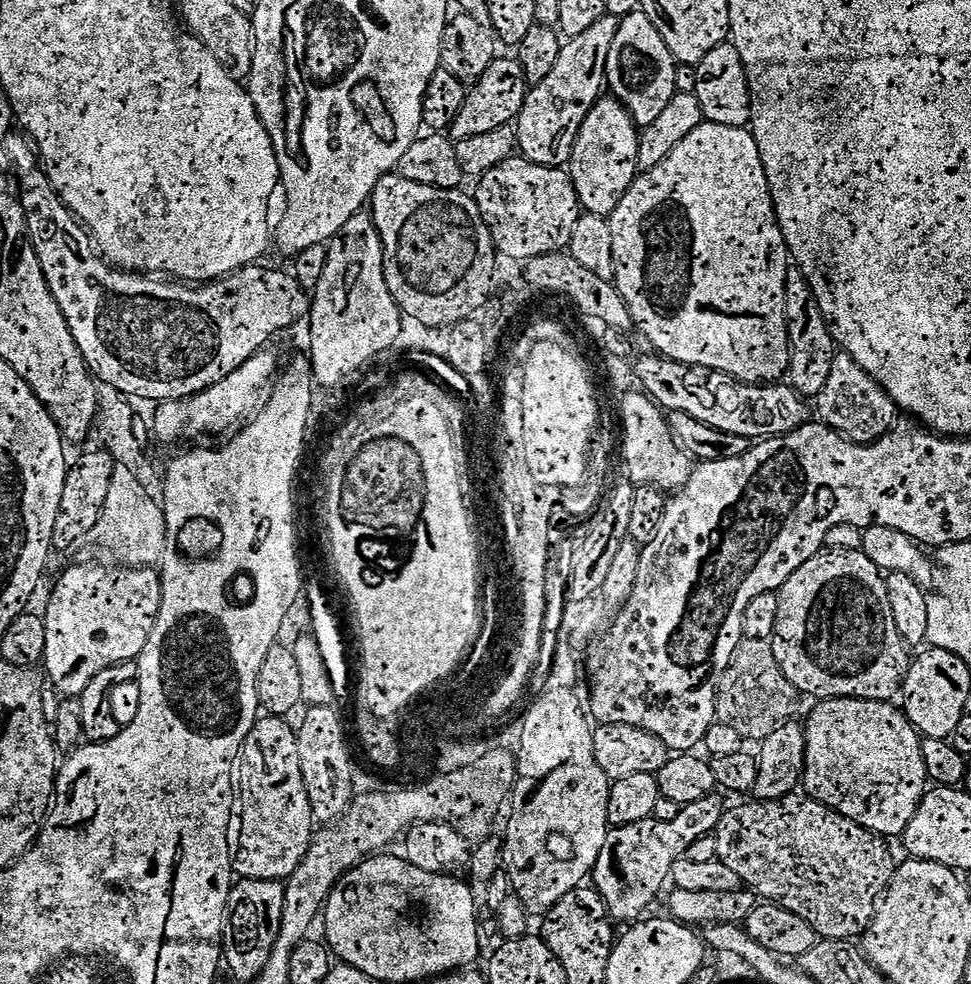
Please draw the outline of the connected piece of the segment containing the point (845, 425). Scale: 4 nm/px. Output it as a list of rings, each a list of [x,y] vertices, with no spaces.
[[[843,350],[835,353],[833,364],[830,368],[830,376],[826,381],[825,388],[815,396],[814,408],[817,413],[820,411],[819,419],[823,423],[827,424],[835,432],[839,432],[846,439],[853,440],[855,444],[874,444],[877,440],[885,439],[895,429],[892,427],[895,426],[896,415],[898,415],[896,403],[877,384],[873,376],[864,370],[849,352]]]

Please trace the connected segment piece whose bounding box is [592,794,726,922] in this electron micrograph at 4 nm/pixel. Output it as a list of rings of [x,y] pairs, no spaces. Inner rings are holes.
[[[713,794],[693,804],[685,804],[673,820],[656,820],[651,816],[630,826],[613,827],[603,844],[602,854],[593,868],[592,882],[607,902],[615,921],[639,921],[671,879],[673,866],[703,836],[711,837],[724,817],[726,805]]]

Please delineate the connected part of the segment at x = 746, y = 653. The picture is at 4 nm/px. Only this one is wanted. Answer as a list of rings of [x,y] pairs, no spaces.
[[[745,638],[741,640],[732,658],[732,665],[728,667],[728,672],[720,684],[720,692],[716,696],[716,718],[726,726],[734,726],[735,730],[749,741],[762,742],[767,736],[774,734],[774,730],[778,730],[795,717],[792,715],[799,710],[800,700],[802,701],[801,693],[788,681],[788,673],[778,662],[771,643],[767,640]]]

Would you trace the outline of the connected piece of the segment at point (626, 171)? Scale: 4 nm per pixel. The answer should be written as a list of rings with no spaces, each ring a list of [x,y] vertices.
[[[601,98],[593,106],[576,139],[570,175],[581,209],[585,213],[611,217],[638,175],[641,129],[628,109],[615,98]]]

